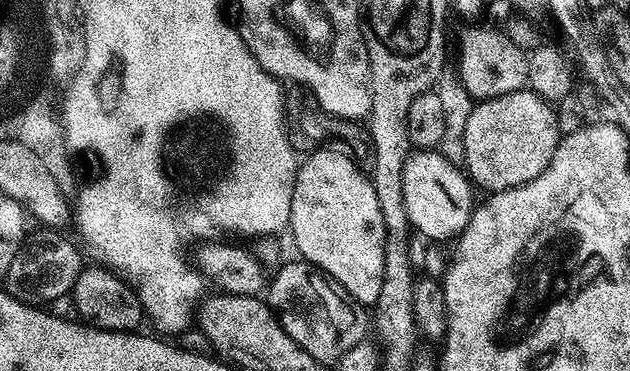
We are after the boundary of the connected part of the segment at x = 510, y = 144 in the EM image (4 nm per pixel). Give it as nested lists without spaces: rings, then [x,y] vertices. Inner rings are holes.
[[[521,90],[502,94],[498,98],[481,100],[475,105],[476,109],[464,120],[464,161],[466,175],[477,189],[485,188],[485,193],[501,192],[522,186],[546,166],[550,166],[550,158],[554,158],[554,150],[561,142],[560,127],[556,121],[556,109],[549,101],[531,90]]]

